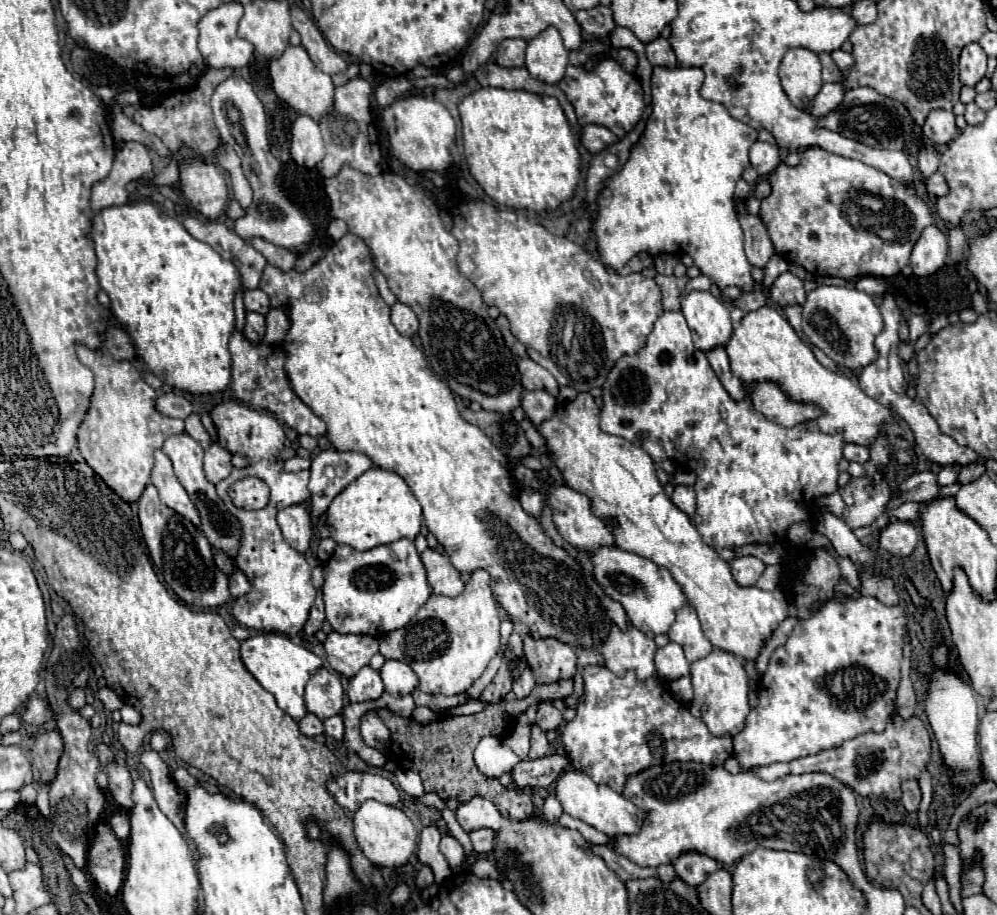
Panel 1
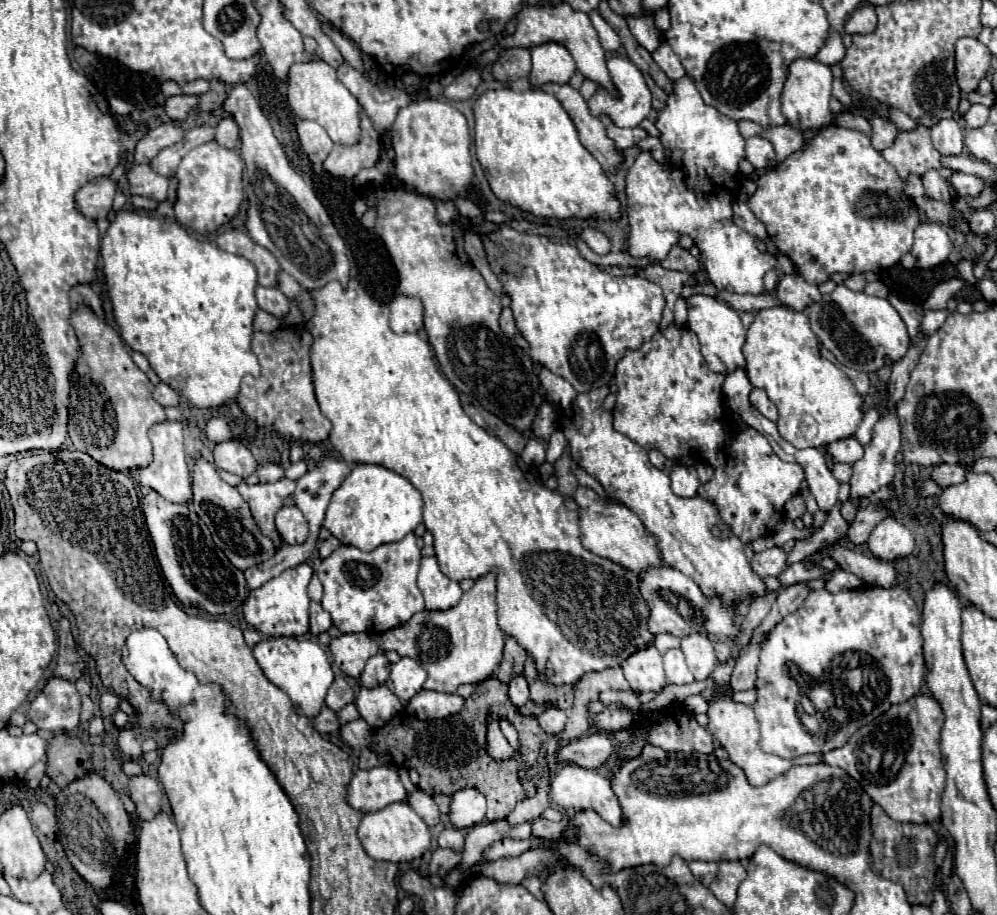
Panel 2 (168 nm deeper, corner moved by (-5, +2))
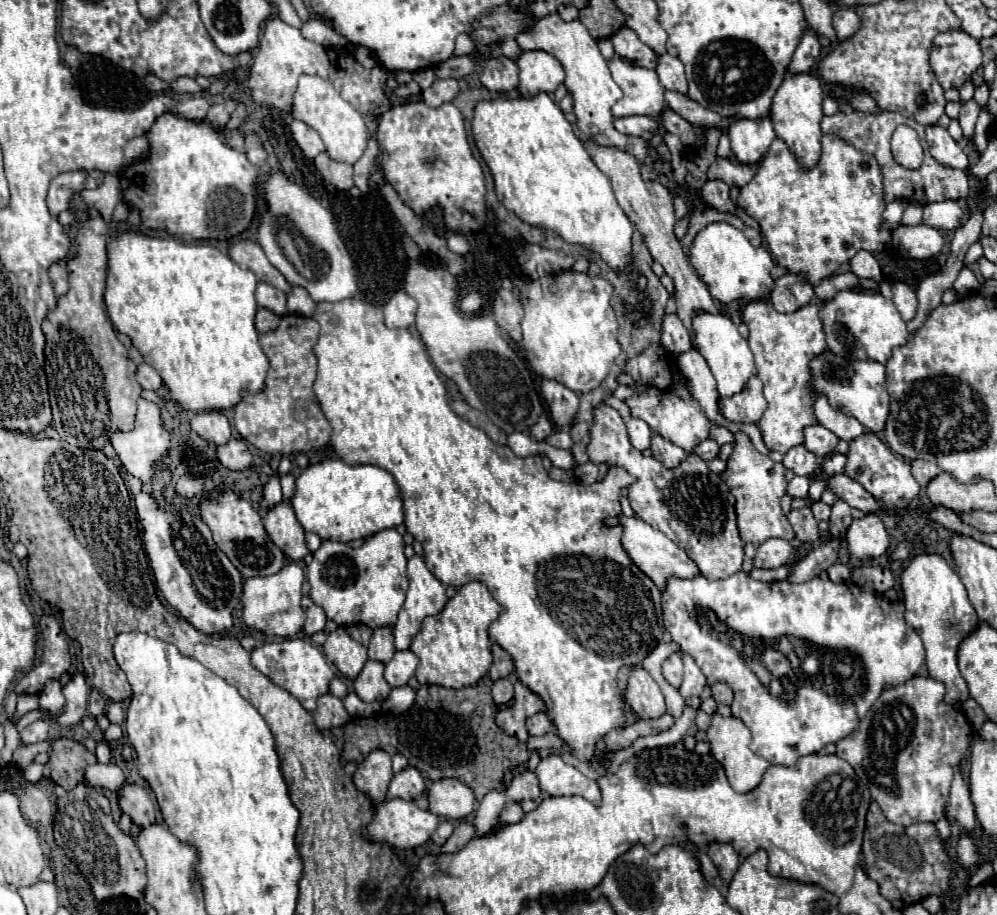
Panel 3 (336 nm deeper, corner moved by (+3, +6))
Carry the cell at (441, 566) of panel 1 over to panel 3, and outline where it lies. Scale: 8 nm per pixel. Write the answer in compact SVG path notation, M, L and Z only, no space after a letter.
M414 555L408 561L408 593L406 601L398 613L396 625L394 625L394 637L396 637L396 649L408 649L412 639L422 627L422 621L428 615L438 615L448 597L446 587L428 571L424 565L424 559Z

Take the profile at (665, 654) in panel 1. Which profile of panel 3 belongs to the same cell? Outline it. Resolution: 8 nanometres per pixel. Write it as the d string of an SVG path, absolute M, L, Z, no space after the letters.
M678 653L670 655L664 665L662 665L662 673L664 673L664 679L672 685L672 687L680 687L682 683L682 675L684 675L684 665L682 665L682 659Z

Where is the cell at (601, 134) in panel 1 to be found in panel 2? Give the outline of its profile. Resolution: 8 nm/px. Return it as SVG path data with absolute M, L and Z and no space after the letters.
M608 123L606 135L614 141L614 145L616 145L618 149L628 149L628 147L634 147L640 139L644 139L644 137L646 137L646 131L642 131L640 127L620 129L620 127L616 127L614 123Z

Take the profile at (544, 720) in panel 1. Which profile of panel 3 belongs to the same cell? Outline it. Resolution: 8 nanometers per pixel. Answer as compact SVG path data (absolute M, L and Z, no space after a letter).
M536 713L536 715L532 715L532 717L526 719L526 729L528 729L528 733L534 735L534 737L546 735L548 731L552 731L552 727L554 727L554 725L552 725L552 721L548 719L546 713Z

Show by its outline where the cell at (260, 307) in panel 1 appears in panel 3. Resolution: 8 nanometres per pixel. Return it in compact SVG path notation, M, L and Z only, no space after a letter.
M258 283L256 301L258 301L260 307L266 307L280 317L286 315L286 293L278 291L276 287L272 287L268 283Z

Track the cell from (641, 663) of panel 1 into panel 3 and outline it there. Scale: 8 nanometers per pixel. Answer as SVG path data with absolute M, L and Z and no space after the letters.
M642 667L630 671L626 687L626 703L638 715L638 719L654 719L666 713L666 703L660 687Z

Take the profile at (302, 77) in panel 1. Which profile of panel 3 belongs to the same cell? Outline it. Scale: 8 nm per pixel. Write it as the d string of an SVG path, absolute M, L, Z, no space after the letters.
M318 75L300 77L298 89L294 95L292 117L308 123L312 129L318 131L318 135L322 137L326 145L326 153L330 155L330 159L354 165L362 157L366 149L366 141L368 141L368 129L366 129L362 115L350 103L340 99L338 91L328 81L320 79Z

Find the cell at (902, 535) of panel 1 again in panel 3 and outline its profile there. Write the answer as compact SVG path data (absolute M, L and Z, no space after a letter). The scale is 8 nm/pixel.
M874 513L864 515L862 519L854 519L846 533L848 549L858 559L876 559L888 549L888 531L882 519Z

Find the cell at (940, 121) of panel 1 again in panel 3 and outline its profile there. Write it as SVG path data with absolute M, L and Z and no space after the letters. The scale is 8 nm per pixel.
M940 125L926 127L926 141L930 145L932 157L940 165L952 167L952 169L968 169L966 153L958 147L958 143L950 137L946 129L942 129Z

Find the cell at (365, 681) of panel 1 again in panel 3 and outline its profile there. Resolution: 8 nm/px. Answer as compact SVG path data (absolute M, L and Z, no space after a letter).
M376 627L370 637L368 657L382 661L382 663L388 663L388 659L392 659L394 653L396 653L396 649L394 649L392 627Z

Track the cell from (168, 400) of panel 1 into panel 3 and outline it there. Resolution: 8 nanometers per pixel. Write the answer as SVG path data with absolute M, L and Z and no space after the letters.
M140 363L136 369L136 381L144 387L144 389L152 389L156 391L158 387L162 387L162 377L156 373L156 369L148 363Z

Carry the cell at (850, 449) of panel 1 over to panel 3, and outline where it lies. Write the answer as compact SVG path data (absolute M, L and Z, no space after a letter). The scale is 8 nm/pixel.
M818 423L804 427L804 447L814 453L818 459L822 459L826 453L830 453L836 447L838 439L832 435L826 427L820 427Z

